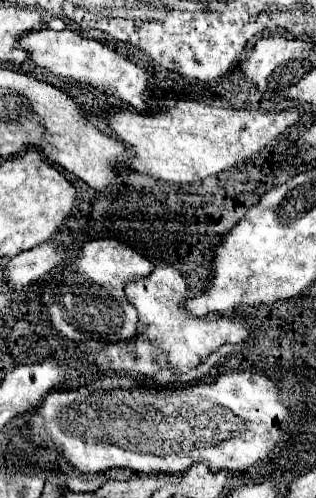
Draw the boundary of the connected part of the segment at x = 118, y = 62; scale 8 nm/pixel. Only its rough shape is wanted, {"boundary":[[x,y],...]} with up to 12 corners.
{"boundary":[[23,35],[33,63],[149,111],[147,71],[95,39]]}

